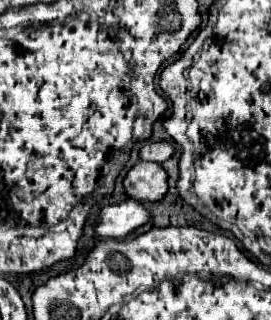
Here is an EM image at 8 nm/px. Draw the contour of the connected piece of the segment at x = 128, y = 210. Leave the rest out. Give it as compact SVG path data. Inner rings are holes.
M126 198L116 204L108 204L100 210L94 232L104 238L124 238L134 228L148 222L148 212L138 200Z

